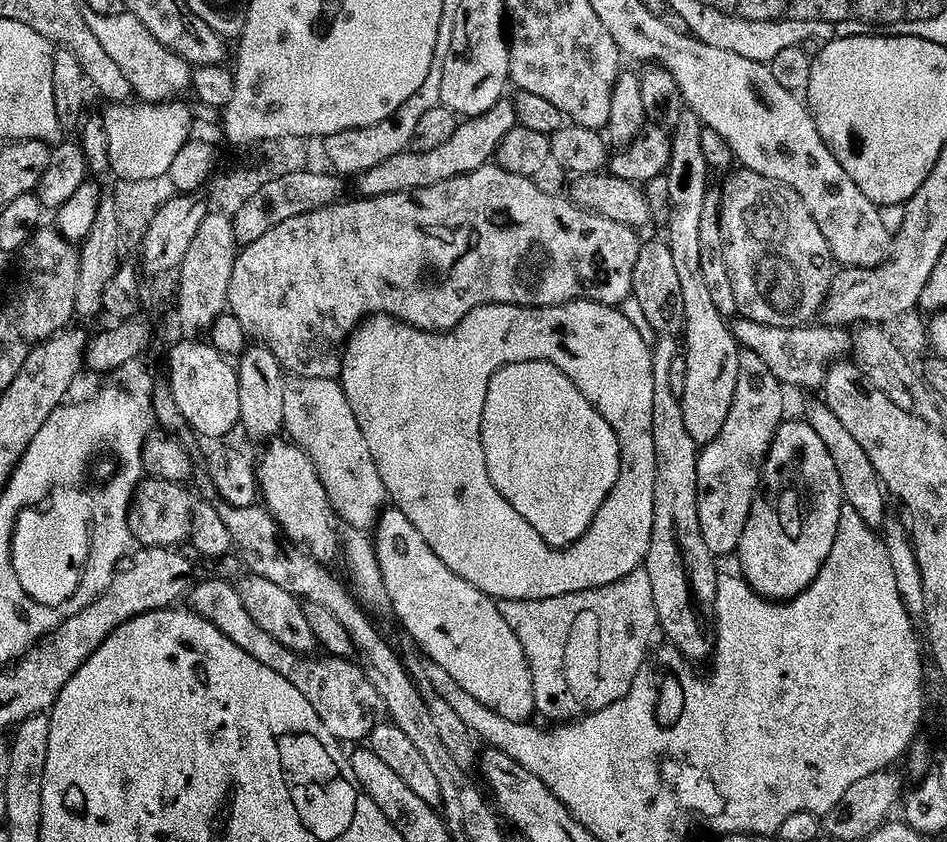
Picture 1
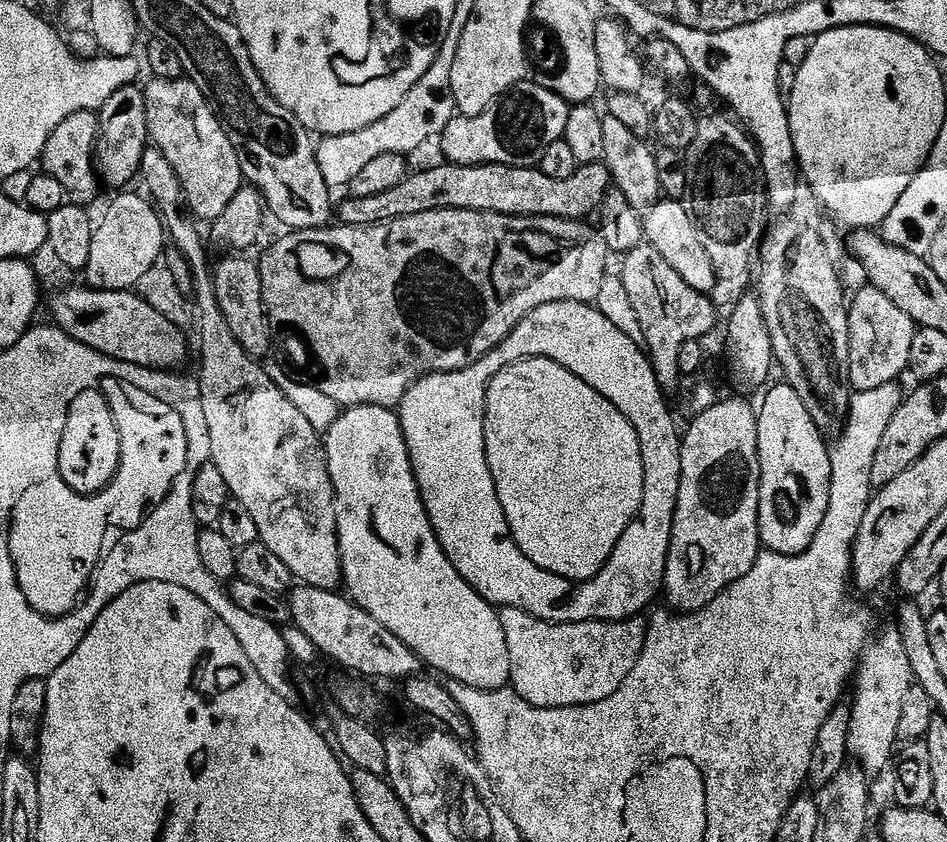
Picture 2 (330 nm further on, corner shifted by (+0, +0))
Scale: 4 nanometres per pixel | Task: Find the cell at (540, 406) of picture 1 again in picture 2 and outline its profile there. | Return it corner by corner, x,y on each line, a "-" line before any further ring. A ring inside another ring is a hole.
536,356
504,368
488,384
484,449
514,542
542,570
563,580
593,580
644,501
644,456
631,422
566,366

